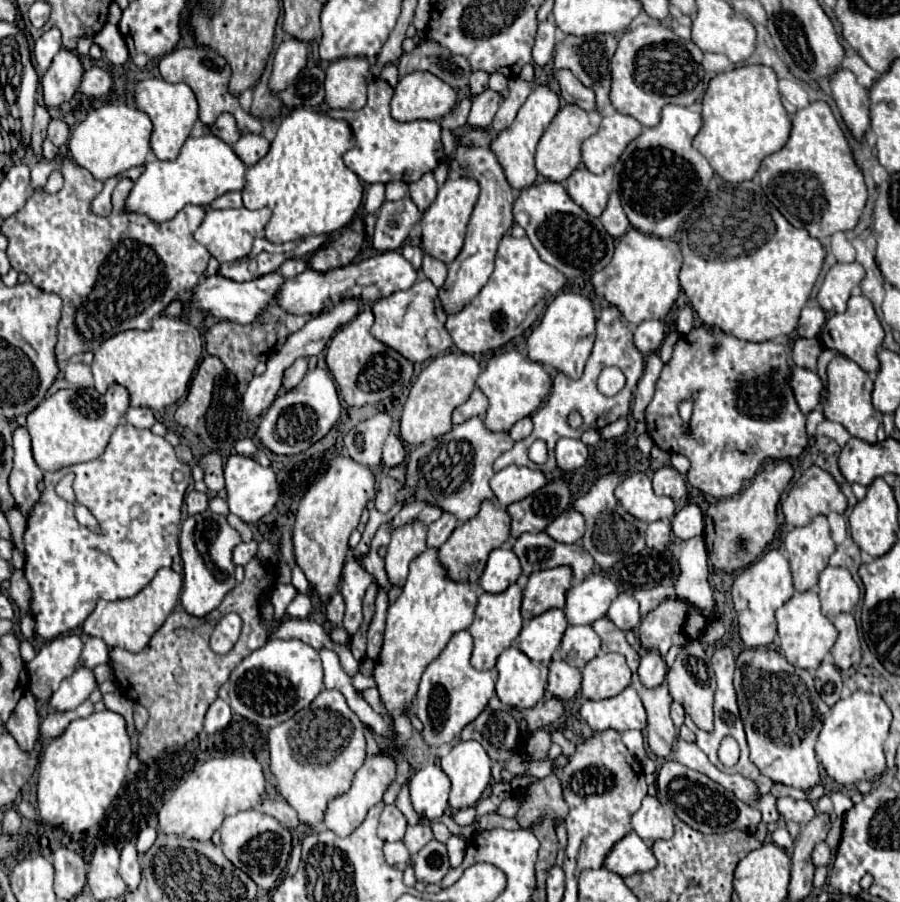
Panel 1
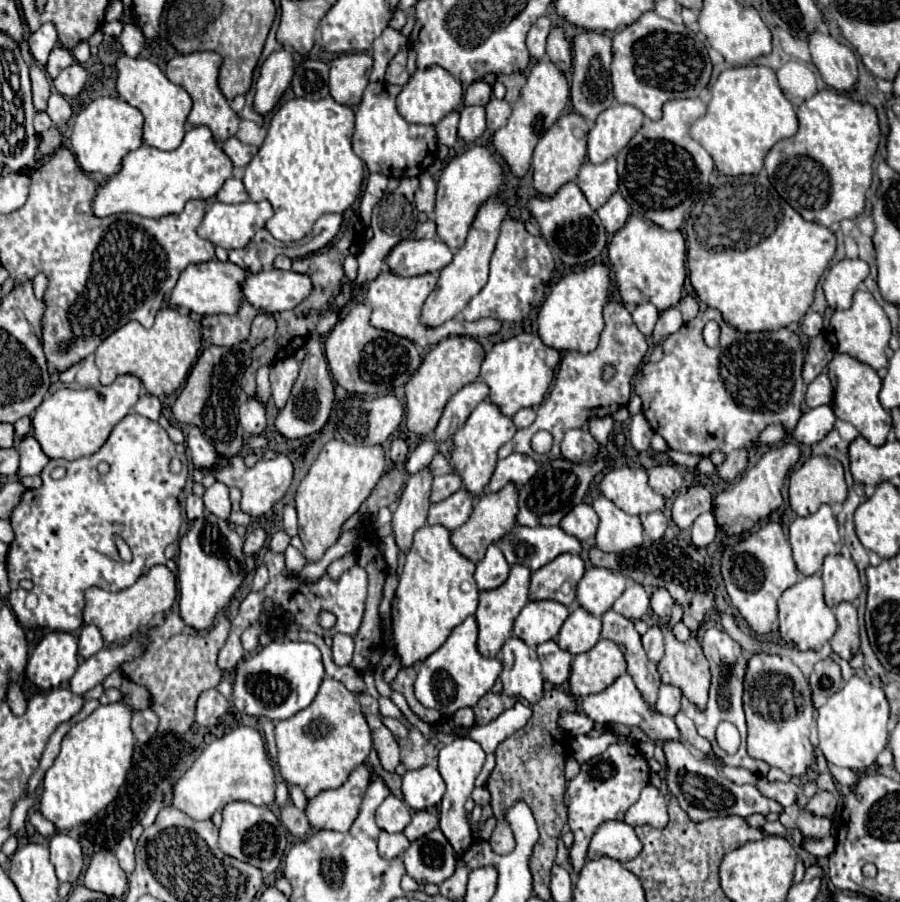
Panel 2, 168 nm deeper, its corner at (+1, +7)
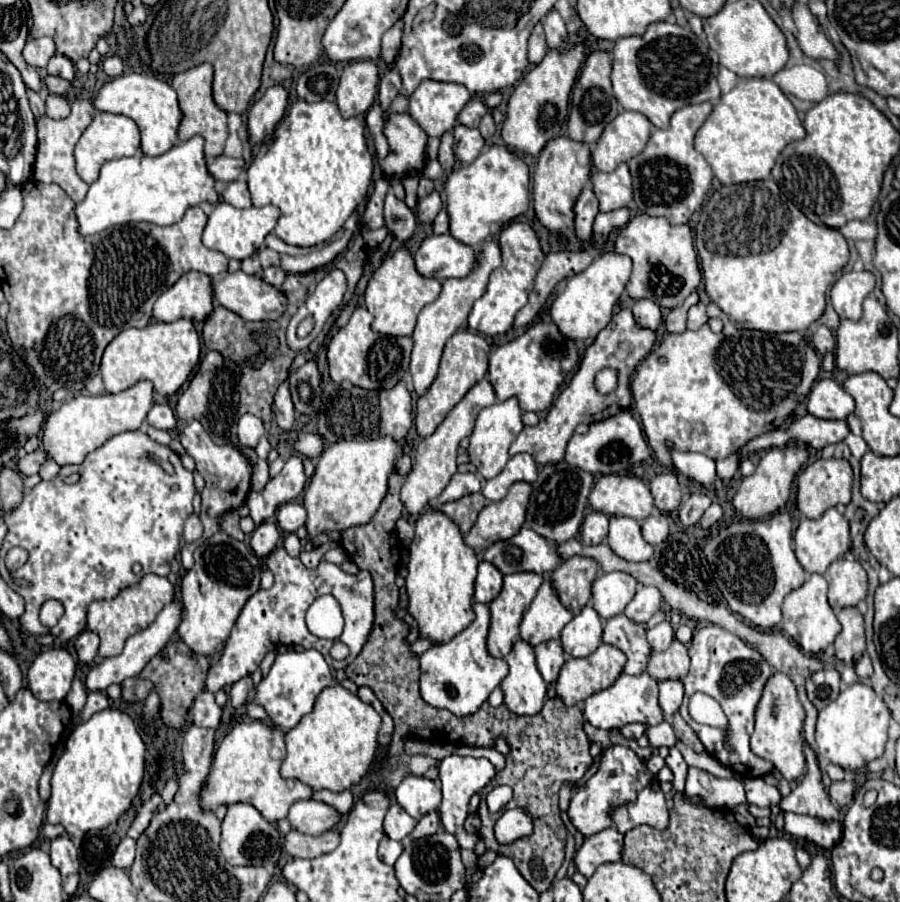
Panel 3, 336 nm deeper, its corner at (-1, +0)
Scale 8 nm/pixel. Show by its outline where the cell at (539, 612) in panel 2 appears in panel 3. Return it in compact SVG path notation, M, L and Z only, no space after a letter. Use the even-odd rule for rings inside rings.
M546 579L524 613L520 637L532 647L550 639L560 639L560 633L570 619L572 613L562 605L562 601L558 601L552 581Z

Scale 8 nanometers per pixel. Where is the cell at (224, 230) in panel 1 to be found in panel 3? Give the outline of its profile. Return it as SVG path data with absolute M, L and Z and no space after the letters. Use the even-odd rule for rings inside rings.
M220 201L208 217L208 225L204 229L202 241L208 249L216 249L216 251L224 253L228 259L242 261L242 259L250 257L262 245L264 237L274 229L278 217L280 217L280 211L274 205L238 209L238 207L232 207L230 203Z

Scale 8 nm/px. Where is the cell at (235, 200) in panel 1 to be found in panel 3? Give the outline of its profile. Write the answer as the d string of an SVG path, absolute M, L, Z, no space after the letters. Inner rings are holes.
M236 179L232 183L226 183L222 189L222 199L234 207L250 207L250 191L244 179Z

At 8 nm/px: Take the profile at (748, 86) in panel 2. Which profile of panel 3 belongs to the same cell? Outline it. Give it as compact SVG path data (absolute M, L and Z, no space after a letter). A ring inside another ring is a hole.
M740 79L738 85L724 93L714 105L706 123L698 129L694 147L710 163L722 185L768 179L782 149L806 137L804 125L782 89L772 79Z

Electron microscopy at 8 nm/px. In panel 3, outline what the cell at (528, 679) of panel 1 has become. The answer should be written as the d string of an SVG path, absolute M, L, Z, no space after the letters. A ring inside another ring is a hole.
M520 639L514 643L514 649L504 659L510 665L510 673L500 685L504 691L504 705L516 715L536 715L546 701L546 683L544 683L544 679L536 667L532 645Z

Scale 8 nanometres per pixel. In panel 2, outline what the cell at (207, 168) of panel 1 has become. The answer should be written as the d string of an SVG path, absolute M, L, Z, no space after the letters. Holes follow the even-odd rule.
M196 126L186 132L182 144L176 150L162 152L158 148L142 144L130 152L122 170L110 178L108 184L98 186L94 200L94 214L104 218L118 212L132 212L146 218L162 218L168 214L180 214L184 204L194 198L214 198L222 184L234 176L234 166L222 146L216 144L212 132L206 126Z

